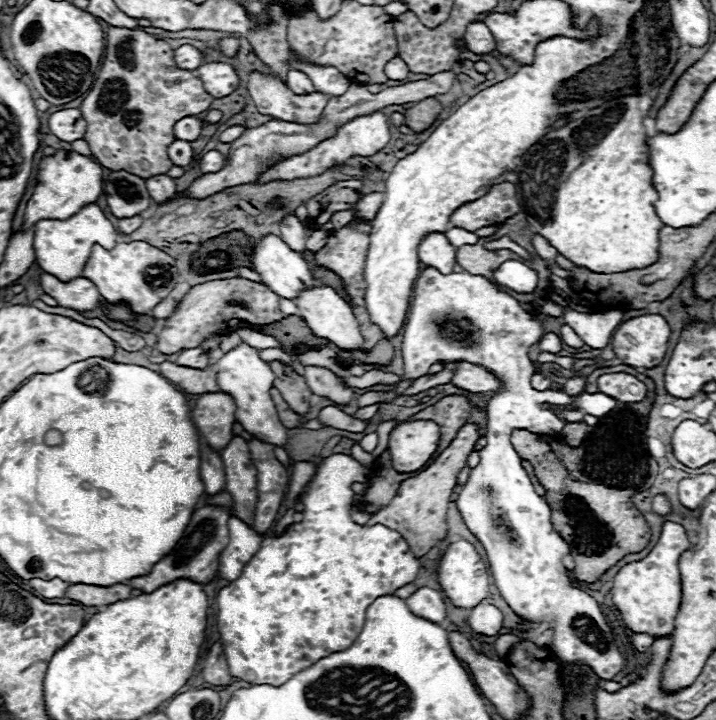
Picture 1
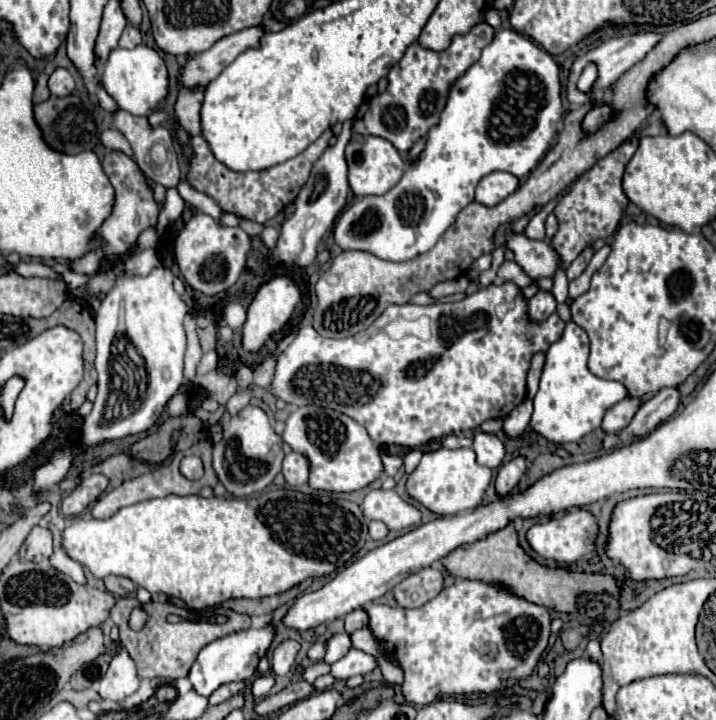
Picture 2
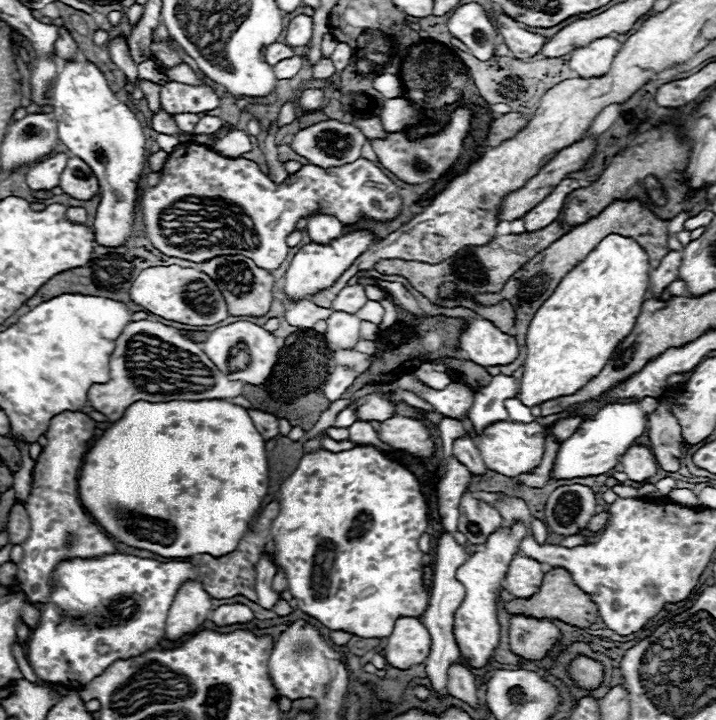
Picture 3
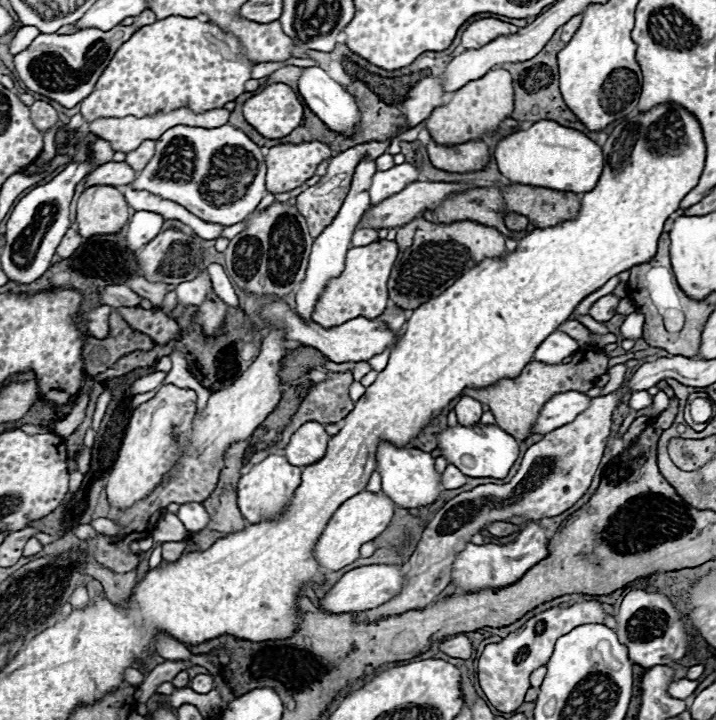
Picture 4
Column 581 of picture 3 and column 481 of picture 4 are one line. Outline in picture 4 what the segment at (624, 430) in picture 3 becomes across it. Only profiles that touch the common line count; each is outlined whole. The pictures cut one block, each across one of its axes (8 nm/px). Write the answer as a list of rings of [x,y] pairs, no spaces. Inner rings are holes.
[[[474,424],[470,428],[466,426],[448,426],[440,436],[438,436],[438,448],[442,450],[442,456],[454,464],[456,468],[460,468],[466,476],[472,478],[506,478],[510,468],[514,466],[520,450],[518,450],[518,442],[502,432],[498,426],[482,426],[482,424]]]

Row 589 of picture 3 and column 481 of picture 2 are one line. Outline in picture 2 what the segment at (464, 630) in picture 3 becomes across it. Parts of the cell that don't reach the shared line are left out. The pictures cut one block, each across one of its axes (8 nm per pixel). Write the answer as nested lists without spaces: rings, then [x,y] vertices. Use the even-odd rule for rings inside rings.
[[[440,448],[436,452],[426,452],[422,456],[418,468],[406,480],[406,492],[438,516],[452,516],[476,508],[482,502],[490,480],[492,470],[476,462],[476,454],[472,448]]]

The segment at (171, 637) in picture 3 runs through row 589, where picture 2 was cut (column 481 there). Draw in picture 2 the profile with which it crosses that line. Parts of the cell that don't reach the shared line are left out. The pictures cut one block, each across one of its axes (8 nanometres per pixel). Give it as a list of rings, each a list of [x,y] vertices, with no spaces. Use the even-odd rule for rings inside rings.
[[[492,172],[484,176],[476,188],[476,202],[484,206],[496,206],[504,198],[508,198],[516,188],[520,186],[520,180],[510,172]]]

